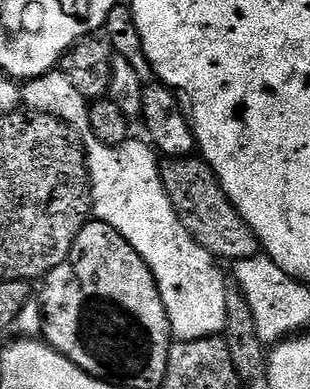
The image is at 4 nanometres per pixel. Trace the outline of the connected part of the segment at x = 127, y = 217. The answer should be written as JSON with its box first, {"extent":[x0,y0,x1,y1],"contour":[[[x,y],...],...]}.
{"extent":[21,71,227,341],"contour":[[[60,71],[29,79],[22,86],[21,98],[29,111],[55,116],[81,136],[88,165],[92,214],[96,222],[111,225],[115,233],[123,236],[151,269],[167,309],[174,340],[195,341],[220,336],[227,321],[227,284],[217,268],[220,267],[218,260],[183,229],[183,221],[179,221],[161,180],[158,152],[148,142],[140,143],[137,137],[130,137],[117,147],[103,145],[90,131],[89,101]]]}

